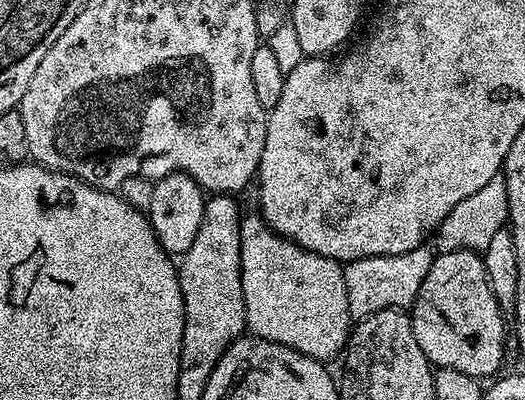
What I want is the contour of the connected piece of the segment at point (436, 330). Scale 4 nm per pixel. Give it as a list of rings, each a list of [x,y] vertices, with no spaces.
[[[471,250],[440,252],[427,277],[423,277],[423,285],[411,308],[415,341],[419,341],[419,349],[423,349],[430,364],[434,368],[455,369],[479,380],[484,380],[485,375],[496,376],[505,359],[505,319],[501,314],[503,308],[489,284],[484,258]]]

